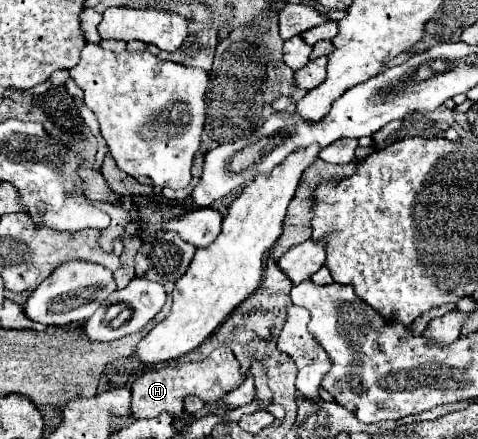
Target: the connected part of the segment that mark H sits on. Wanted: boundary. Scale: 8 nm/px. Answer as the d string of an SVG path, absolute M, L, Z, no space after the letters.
M227 346L213 350L211 356L207 356L201 362L181 364L181 366L169 364L169 366L151 368L151 370L143 372L141 376L137 376L137 380L131 384L133 416L135 418L157 418L161 412L169 412L173 416L173 420L179 420L185 412L187 396L197 396L205 404L211 404L211 402L223 398L227 392L237 388L237 376L243 376L241 364L237 362L231 348L227 348Z

